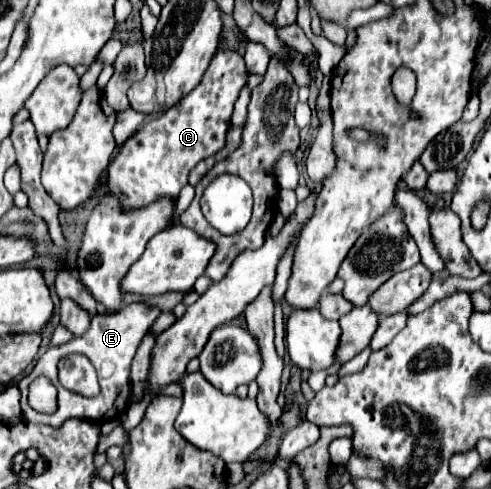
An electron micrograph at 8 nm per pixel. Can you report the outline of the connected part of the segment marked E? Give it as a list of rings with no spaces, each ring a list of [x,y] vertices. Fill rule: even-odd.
[[[134,302],[130,306],[120,308],[118,312],[112,312],[106,316],[104,314],[94,316],[92,326],[88,328],[88,332],[82,338],[72,338],[70,342],[44,352],[40,356],[40,360],[36,362],[36,366],[32,368],[32,372],[18,382],[18,388],[22,394],[20,406],[22,406],[22,414],[26,416],[26,420],[34,422],[34,424],[48,424],[48,426],[58,428],[60,424],[64,424],[70,418],[82,418],[82,420],[92,420],[92,422],[118,418],[128,408],[128,402],[130,402],[130,364],[132,364],[132,358],[136,354],[136,348],[140,346],[140,340],[146,336],[146,332],[150,330],[150,326],[154,324],[154,320],[158,316],[160,316],[160,312],[156,308],[148,308],[146,304]],[[68,354],[84,354],[92,362],[92,366],[98,372],[98,382],[100,382],[100,394],[98,396],[84,398],[80,394],[70,394],[70,390],[62,388],[62,384],[58,382],[58,362],[62,358],[66,358]],[[36,376],[50,378],[52,384],[58,388],[58,410],[56,410],[56,414],[38,414],[28,406],[28,402],[26,402],[28,390],[26,388]]]

